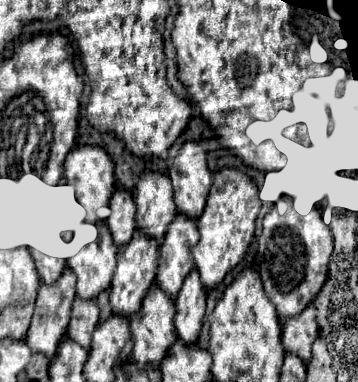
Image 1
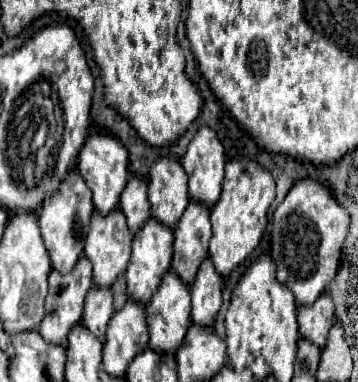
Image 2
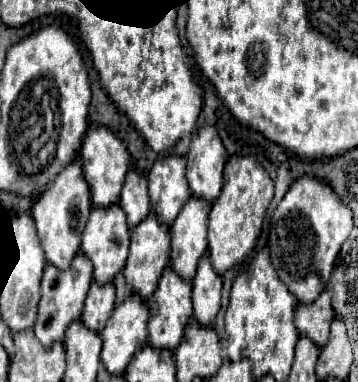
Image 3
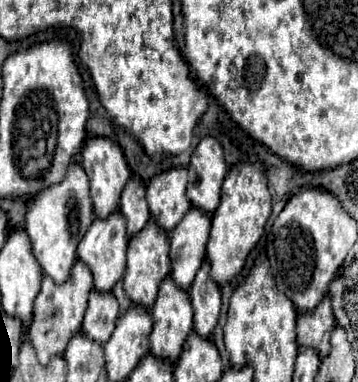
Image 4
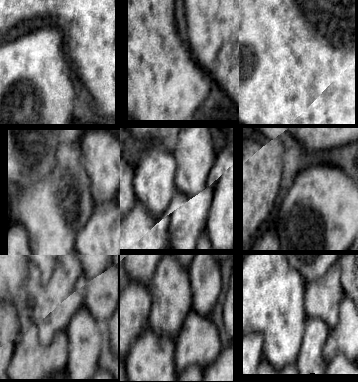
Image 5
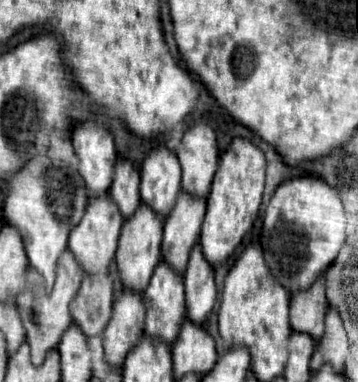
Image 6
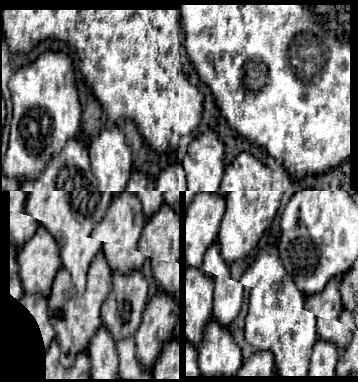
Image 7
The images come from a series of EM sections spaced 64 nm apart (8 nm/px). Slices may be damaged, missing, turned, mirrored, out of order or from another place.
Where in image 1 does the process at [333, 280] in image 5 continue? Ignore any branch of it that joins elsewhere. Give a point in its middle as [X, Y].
[299, 333]

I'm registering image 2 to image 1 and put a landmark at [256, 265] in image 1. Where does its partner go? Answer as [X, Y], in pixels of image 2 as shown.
[271, 254]

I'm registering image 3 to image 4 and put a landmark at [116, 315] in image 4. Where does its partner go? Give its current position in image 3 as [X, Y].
[115, 302]

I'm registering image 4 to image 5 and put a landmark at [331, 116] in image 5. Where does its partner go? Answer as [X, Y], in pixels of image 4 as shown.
[327, 138]

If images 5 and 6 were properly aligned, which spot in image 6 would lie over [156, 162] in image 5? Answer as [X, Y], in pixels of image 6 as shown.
[161, 167]

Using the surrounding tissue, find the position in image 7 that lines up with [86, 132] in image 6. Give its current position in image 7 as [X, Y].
[104, 146]

